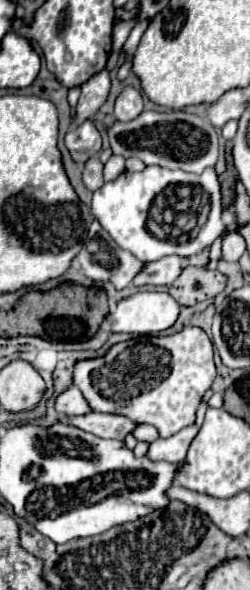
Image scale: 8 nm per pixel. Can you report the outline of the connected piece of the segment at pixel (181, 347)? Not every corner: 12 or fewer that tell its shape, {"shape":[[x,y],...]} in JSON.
{"shape":[[189,324],[77,360],[91,410],[195,424],[213,342]]}

